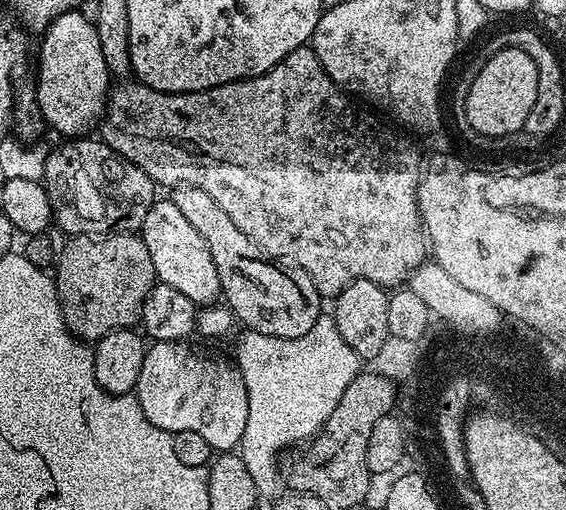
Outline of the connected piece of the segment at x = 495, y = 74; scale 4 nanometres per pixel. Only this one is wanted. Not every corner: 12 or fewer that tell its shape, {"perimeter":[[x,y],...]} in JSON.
{"perimeter":[[511,46],[490,56],[465,97],[467,129],[523,131],[538,68]]}

